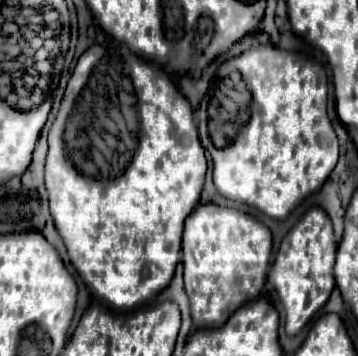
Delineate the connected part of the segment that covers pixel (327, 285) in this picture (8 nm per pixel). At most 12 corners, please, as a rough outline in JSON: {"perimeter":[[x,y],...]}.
{"perimeter":[[322,208],[282,238],[268,282],[296,336],[334,288]]}

